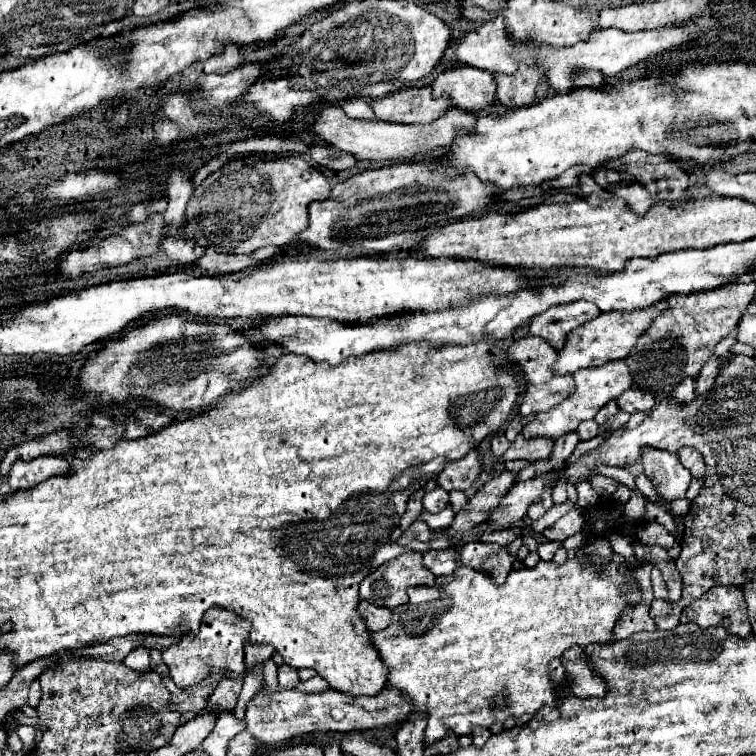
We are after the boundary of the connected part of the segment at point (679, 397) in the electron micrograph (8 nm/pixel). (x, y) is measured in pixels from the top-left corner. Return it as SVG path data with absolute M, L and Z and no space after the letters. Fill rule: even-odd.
M686 377L672 392L675 402L679 405L687 405L695 399L696 378Z

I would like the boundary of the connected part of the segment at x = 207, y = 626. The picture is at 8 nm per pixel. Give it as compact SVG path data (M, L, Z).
M209 609L203 621L203 629L199 633L185 635L179 643L171 645L163 651L163 661L169 667L169 675L175 681L179 689L187 689L191 685L197 685L211 669L221 669L225 677L239 677L245 673L245 641L249 637L249 621L241 619L239 615L233 615L225 609Z

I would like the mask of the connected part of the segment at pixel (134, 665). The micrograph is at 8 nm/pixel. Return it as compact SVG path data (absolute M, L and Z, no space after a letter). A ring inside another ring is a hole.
M135 647L125 659L123 663L133 669L133 671L149 671L151 665L149 665L149 649L145 647Z

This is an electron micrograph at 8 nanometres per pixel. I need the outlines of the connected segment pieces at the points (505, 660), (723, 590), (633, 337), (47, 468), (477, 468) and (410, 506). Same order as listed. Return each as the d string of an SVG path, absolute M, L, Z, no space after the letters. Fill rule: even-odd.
M611 553L609 557L589 555L587 567L577 559L565 561L563 565L539 561L533 569L511 571L507 581L497 585L491 575L459 565L453 575L437 577L433 587L407 589L409 603L393 609L391 625L373 633L373 643L389 667L389 687L403 689L413 699L413 707L427 707L431 725L425 733L425 745L435 739L439 741L449 729L457 735L469 735L473 725L491 727L503 717L517 719L523 713L535 715L543 705L557 707L559 697L549 673L551 659L563 659L563 653L573 645L585 649L591 643L607 645L615 641L613 627L625 607L637 607L641 603L641 587L631 575L631 569L633 565L619 553ZM621 565L625 565L625 573L619 573ZM619 585L627 585L627 589L621 591ZM497 695L507 695L507 709L495 715Z
M713 587L701 599L693 601L683 609L681 623L697 623L699 627L721 625L729 633L747 637L751 623L747 619L745 599L739 587Z
M661 301L657 305L651 305L651 307L645 307L645 309L637 309L637 311L627 311L627 313L609 311L609 313L601 313L591 323L585 323L581 327L577 327L577 331L569 333L567 343L559 351L559 359L553 365L553 371L557 375L567 375L567 373L575 373L579 369L601 367L601 365L605 365L609 361L629 357L629 353L637 345L637 339L649 329L653 319L657 315L661 315L665 309L667 309L667 303Z
M43 455L29 463L17 461L11 467L9 487L11 487L11 491L29 489L55 475L71 475L71 463L57 455Z
M473 449L467 457L447 463L447 467L437 477L437 485L441 485L445 491L467 491L481 471L481 453Z
M423 489L421 491L417 491L415 495L411 495L409 497L409 503L407 503L407 511L405 511L405 515L401 517L401 529L407 529L419 515L421 515L421 511L423 511L423 505L421 505L421 499L423 499Z

